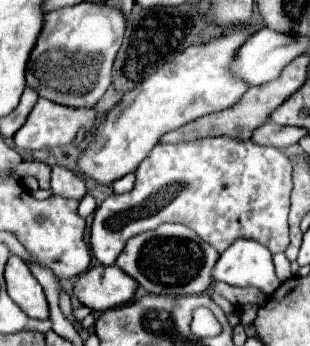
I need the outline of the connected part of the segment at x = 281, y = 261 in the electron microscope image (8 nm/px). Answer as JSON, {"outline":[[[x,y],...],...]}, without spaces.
{"outline":[[[275,254],[273,256],[273,262],[275,262],[275,268],[277,268],[277,276],[281,282],[289,280],[293,274],[291,274],[291,266],[289,266],[289,260],[285,254]]]}

